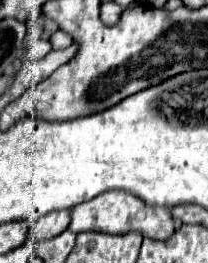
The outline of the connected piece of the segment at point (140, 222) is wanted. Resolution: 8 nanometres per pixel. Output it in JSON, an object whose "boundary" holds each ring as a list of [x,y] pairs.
{"boundary":[[[106,192],[98,194],[98,198],[92,198],[90,202],[78,204],[70,210],[70,226],[72,232],[106,232],[106,234],[126,234],[126,232],[140,232],[146,238],[154,240],[166,240],[170,234],[174,234],[174,222],[170,218],[170,208],[148,208],[140,198],[134,198],[134,194],[122,194],[122,192]]]}

